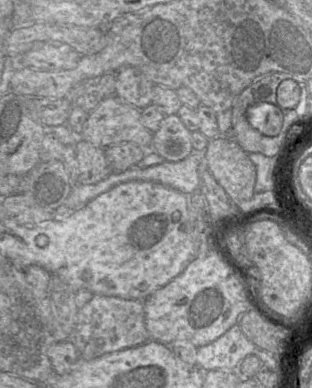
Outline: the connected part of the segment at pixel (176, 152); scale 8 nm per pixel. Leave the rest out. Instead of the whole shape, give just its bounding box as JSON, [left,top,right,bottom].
[151,114,194,161]

